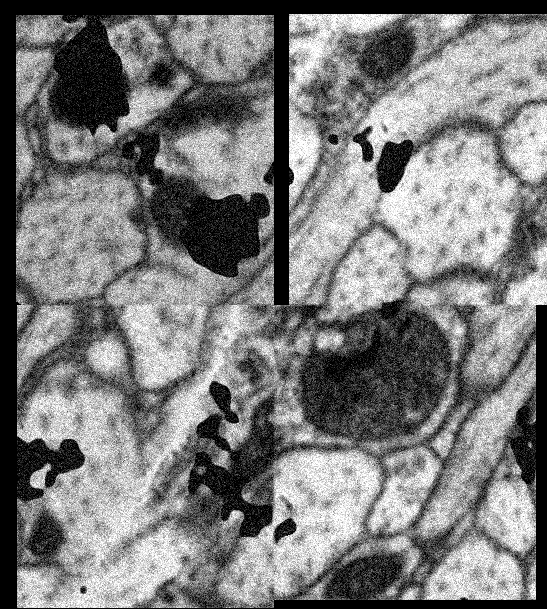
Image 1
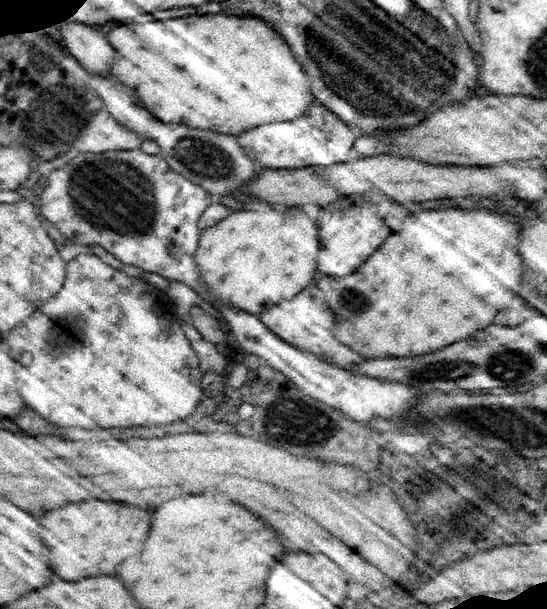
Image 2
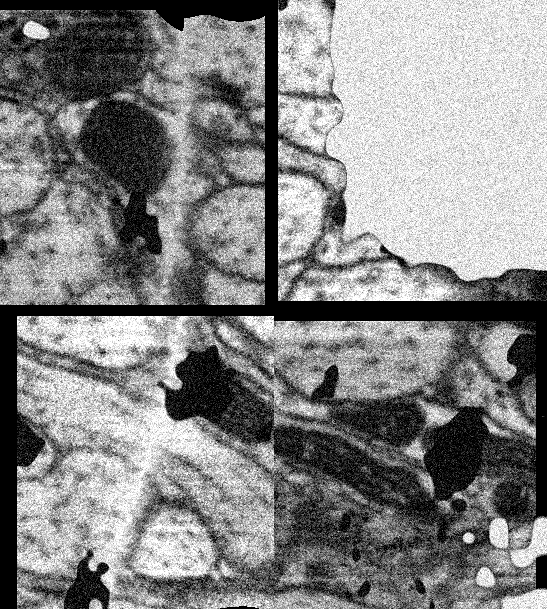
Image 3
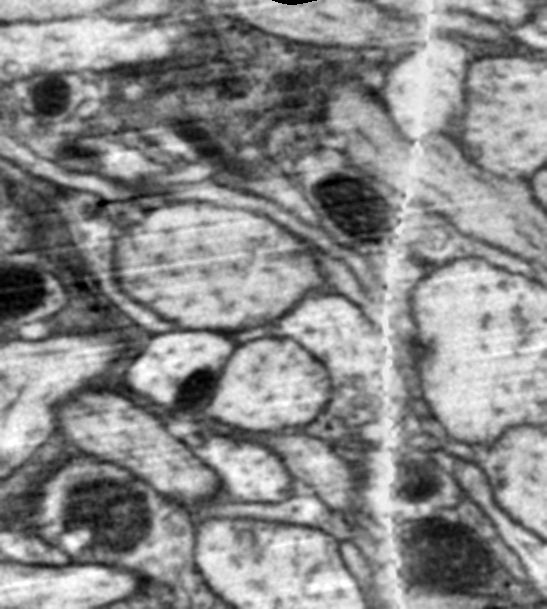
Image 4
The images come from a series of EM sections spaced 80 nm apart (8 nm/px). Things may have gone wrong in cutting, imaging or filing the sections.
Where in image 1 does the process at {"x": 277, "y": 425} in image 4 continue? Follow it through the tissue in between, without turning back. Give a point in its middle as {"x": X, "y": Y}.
{"x": 225, "y": 23}

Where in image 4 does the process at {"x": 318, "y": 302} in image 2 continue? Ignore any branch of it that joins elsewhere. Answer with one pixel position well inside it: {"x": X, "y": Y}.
{"x": 326, "y": 324}

